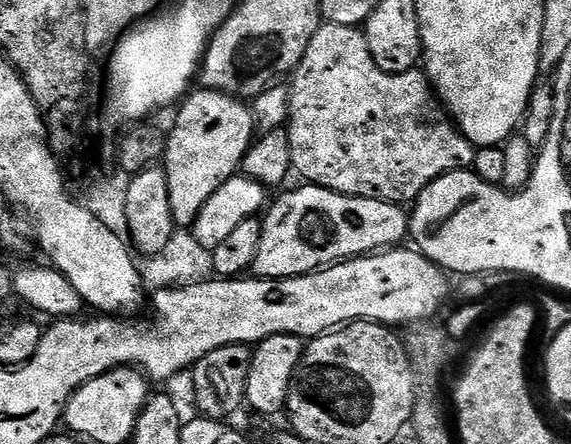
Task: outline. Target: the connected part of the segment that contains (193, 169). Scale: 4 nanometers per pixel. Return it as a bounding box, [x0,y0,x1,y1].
[162,90,257,229]

